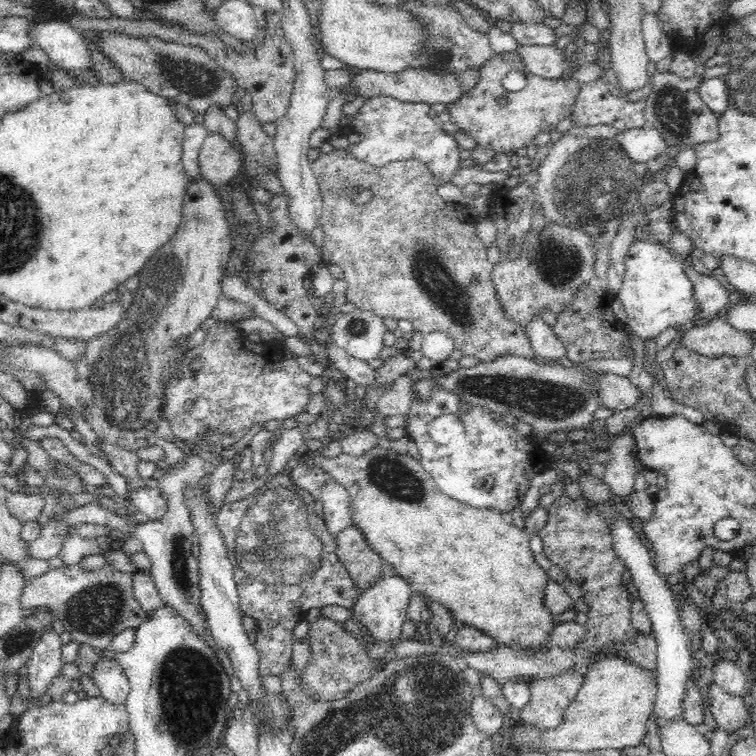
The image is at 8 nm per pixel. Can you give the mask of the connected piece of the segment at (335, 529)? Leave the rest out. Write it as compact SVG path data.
M336 481L328 482L324 488L317 491L323 502L325 523L330 533L337 535L347 526L352 525L352 507L348 491Z

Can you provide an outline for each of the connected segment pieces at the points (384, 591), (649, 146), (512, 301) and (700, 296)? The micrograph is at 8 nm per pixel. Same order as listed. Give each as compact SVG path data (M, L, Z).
M385 564L385 573L360 594L355 606L349 611L352 612L352 619L358 622L367 636L372 635L376 638L376 642L384 641L393 647L398 639L404 640L400 630L403 623L408 619L409 600L410 584L406 579L397 575L392 567Z
M652 126L618 132L614 139L628 153L632 163L644 162L646 164L652 161L652 158L660 157L666 151L670 151L663 136Z
M547 222L540 233L528 230L521 241L512 239L509 250L493 268L492 282L504 310L522 326L548 308L554 314L570 309L574 294L595 277L596 247L588 233Z
M686 263L684 270L694 285L694 294L699 306L702 307L702 315L717 316L728 309L736 296L728 291L715 276L698 273L690 263Z

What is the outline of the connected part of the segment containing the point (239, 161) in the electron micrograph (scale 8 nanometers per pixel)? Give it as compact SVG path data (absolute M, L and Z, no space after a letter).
M208 134L198 157L200 173L212 185L220 186L238 176L243 164L242 148L224 135Z

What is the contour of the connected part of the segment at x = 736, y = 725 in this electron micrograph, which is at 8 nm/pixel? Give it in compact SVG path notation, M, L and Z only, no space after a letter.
M713 682L709 690L711 713L718 728L733 735L749 721L748 708L744 705L743 697L732 696Z

